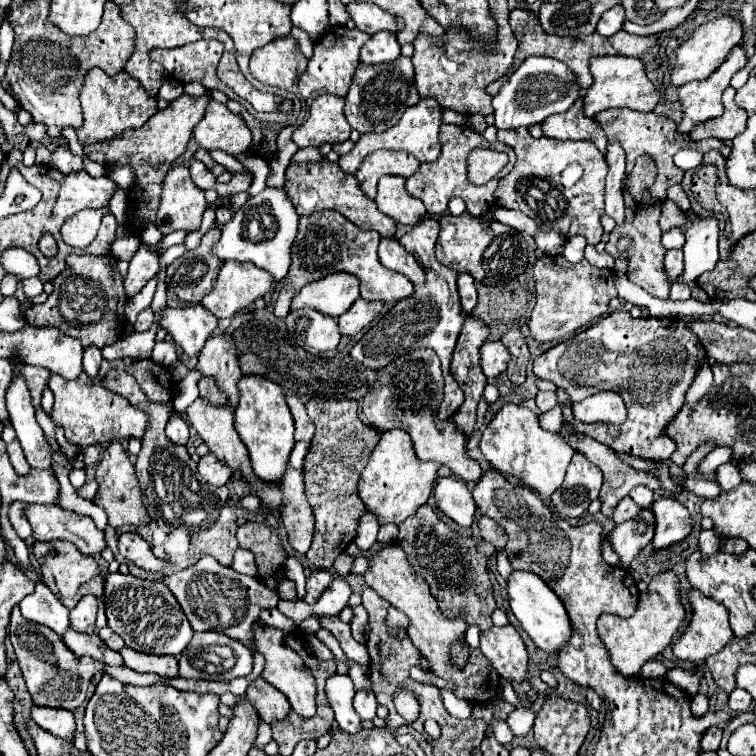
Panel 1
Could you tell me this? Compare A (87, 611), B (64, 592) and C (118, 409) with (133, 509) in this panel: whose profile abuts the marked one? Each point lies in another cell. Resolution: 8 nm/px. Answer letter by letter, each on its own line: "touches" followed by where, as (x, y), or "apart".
A: apart
B: apart
C: touches (112, 441)

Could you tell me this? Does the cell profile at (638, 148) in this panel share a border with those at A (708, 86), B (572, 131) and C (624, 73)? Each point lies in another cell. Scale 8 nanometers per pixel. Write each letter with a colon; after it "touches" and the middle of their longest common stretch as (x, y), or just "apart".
A: touches (679, 131)
B: touches (602, 129)
C: touches (622, 107)

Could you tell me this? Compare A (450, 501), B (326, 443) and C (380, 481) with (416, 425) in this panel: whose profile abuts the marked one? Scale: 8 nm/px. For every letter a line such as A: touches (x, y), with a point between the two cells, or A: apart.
A: touches (461, 479)
B: touches (366, 422)
C: touches (412, 445)

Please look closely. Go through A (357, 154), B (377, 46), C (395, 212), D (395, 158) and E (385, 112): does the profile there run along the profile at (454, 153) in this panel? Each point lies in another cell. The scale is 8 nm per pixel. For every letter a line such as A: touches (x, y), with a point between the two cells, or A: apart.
A: touches (440, 147)
B: apart
C: touches (414, 196)
D: touches (414, 172)
E: apart

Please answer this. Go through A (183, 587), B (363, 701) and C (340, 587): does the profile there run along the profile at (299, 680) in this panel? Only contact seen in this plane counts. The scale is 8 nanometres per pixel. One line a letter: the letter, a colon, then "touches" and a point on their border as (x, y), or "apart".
A: touches (252, 634)
B: apart
C: apart

